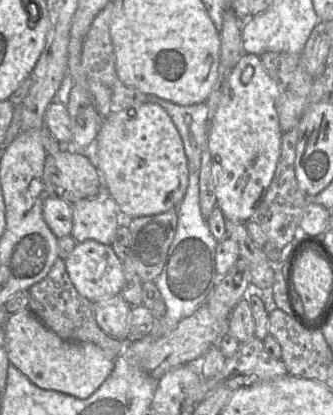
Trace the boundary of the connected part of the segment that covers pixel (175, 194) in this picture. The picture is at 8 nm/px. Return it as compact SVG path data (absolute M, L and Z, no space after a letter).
M145 102L137 108L120 111L101 120L96 138L98 171L104 187L127 219L151 216L177 209L188 186L188 160L180 134L166 110L157 103Z

